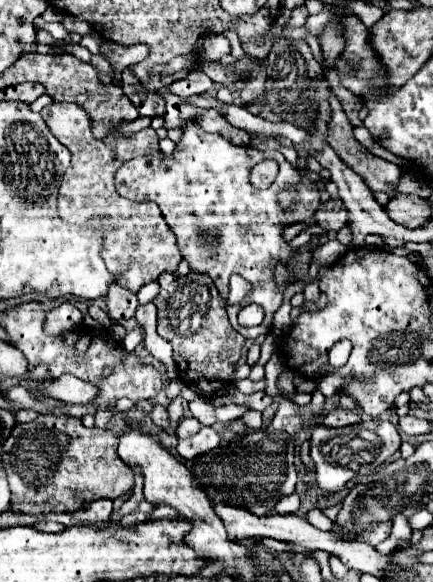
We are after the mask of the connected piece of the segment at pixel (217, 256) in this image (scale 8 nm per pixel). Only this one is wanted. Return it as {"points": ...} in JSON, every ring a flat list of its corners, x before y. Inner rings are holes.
{"points":[[192,120,182,124,180,130,182,130,182,138,176,144,176,150,172,154,156,154,156,156,150,156,150,158,140,156,140,158,134,158,134,160,122,164,122,168,116,172,118,194,128,198,128,200,134,200,134,202,156,202,160,206,162,216,166,218,170,230,178,238,178,248,180,248,184,260,192,266,194,272,208,274,214,280,214,284,216,284,216,288,218,288,218,292,224,300,228,298,228,280,230,280,232,274,240,274,244,280,250,282,250,286,252,286,250,294,238,306,226,306,226,310,228,310,230,324,234,326,234,330,238,330,244,338,254,340,254,338,270,332,272,316,282,304,284,290,286,290,286,286,290,286,294,282,294,276,288,272,290,270,288,264,292,262,296,252,290,252,290,244,282,240,284,226,280,222,280,216,282,216,284,210,278,204,276,194,280,190,284,190,286,186,294,186,300,192,300,198,316,198,318,188,308,178,298,176,296,168,276,150,260,152,260,150,254,150,250,146,234,146,232,142,228,142,220,134,204,132,200,128,200,124,192,122],[262,156,268,156,268,158,276,160,278,166,280,166,276,182,268,190,256,190,250,184,250,170,258,162,262,162],[248,304,260,304,266,312,264,322,256,328,244,328,236,320,238,312]]}

